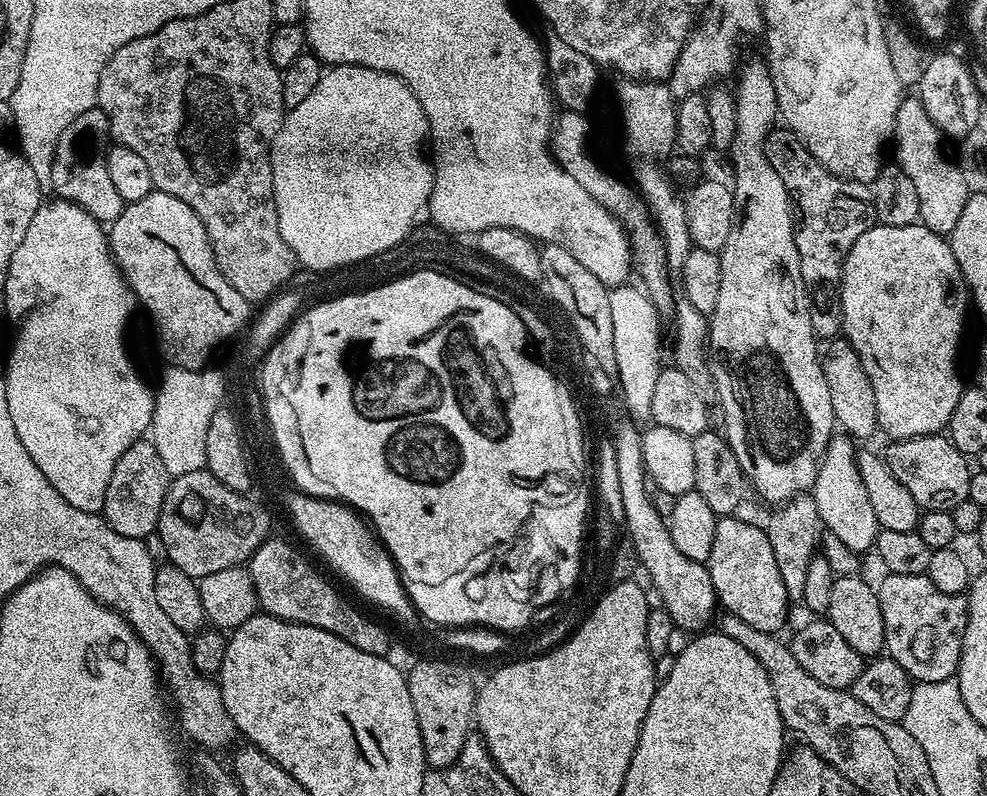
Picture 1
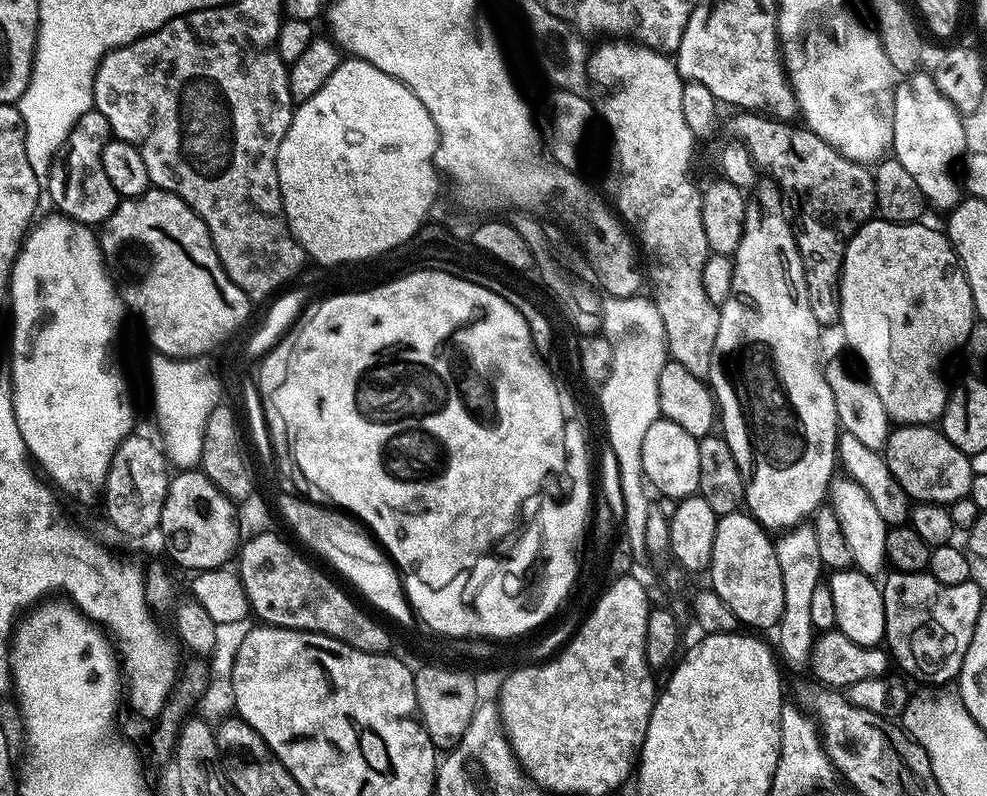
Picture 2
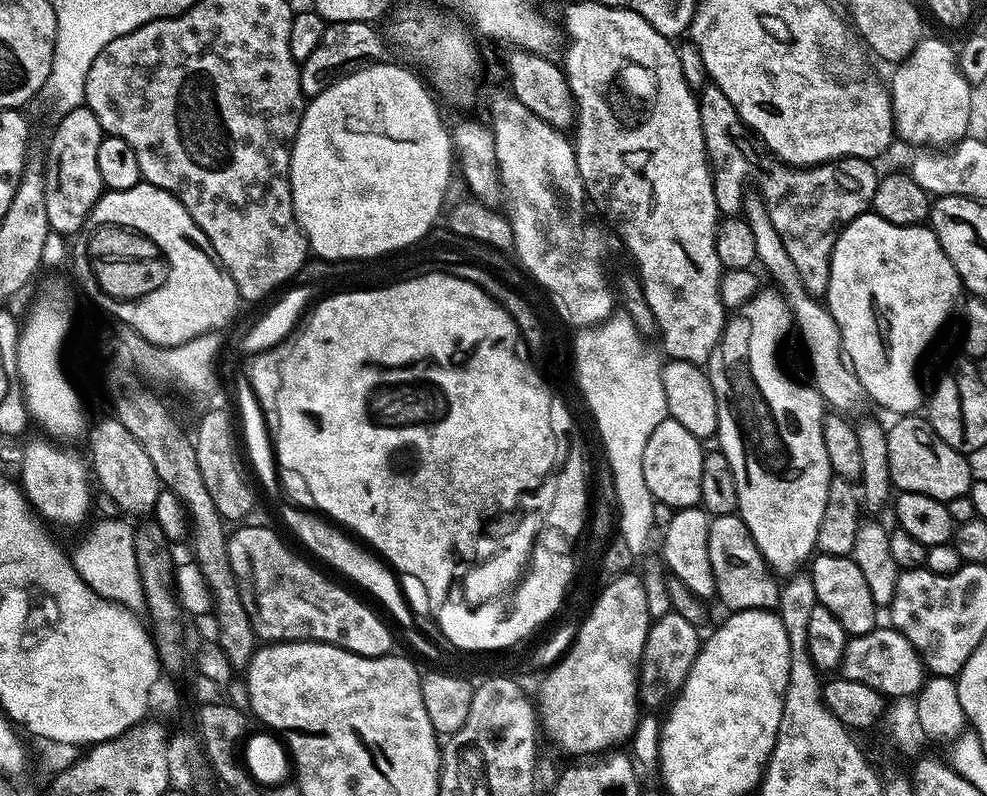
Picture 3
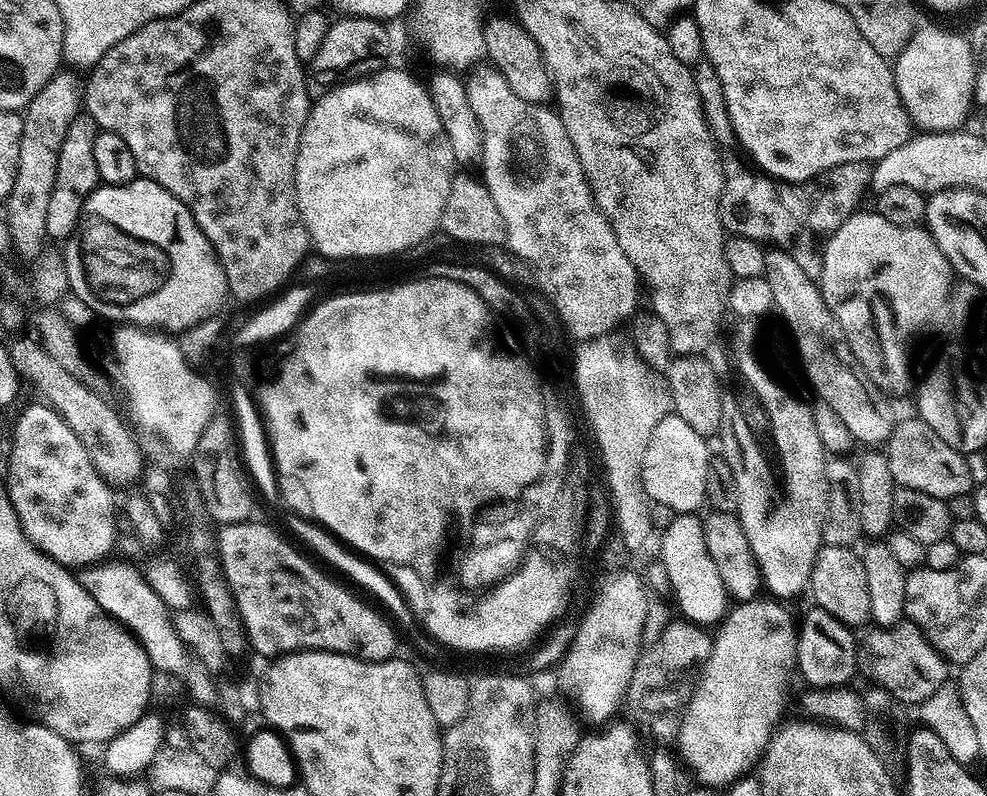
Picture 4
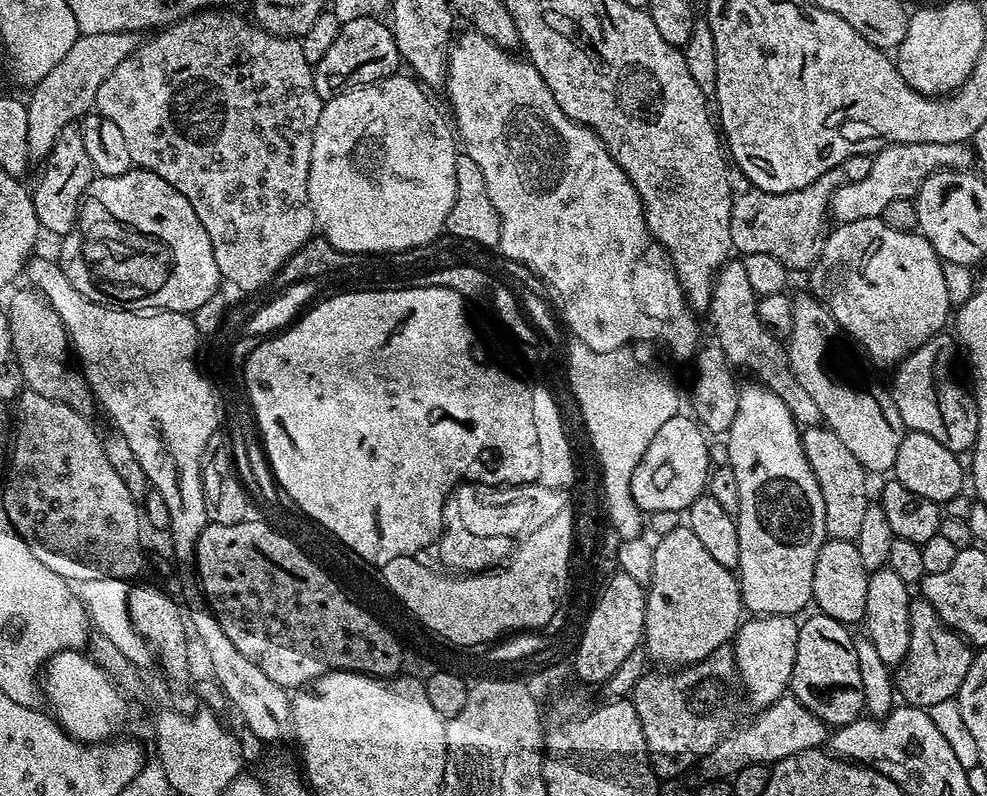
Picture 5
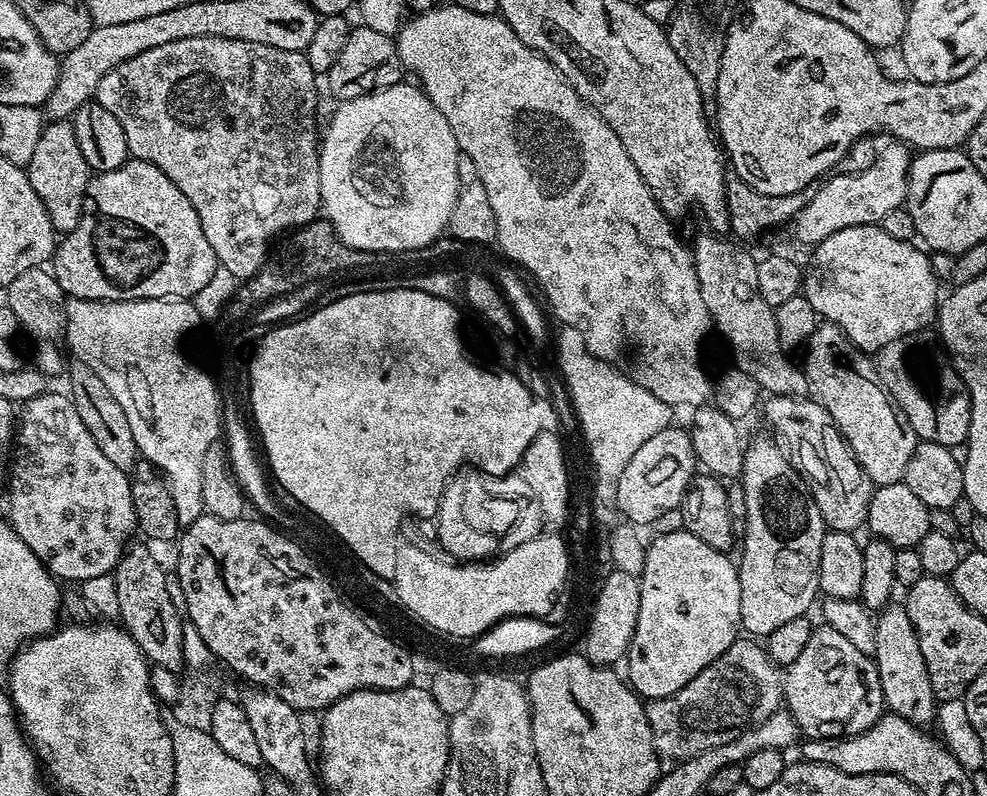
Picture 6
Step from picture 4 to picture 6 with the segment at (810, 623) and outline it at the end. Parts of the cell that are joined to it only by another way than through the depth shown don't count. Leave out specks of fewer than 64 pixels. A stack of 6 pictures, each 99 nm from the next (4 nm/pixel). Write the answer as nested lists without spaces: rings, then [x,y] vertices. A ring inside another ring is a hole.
[[[827,626],[813,627],[810,642],[806,642],[802,654],[787,665],[782,676],[782,700],[787,712],[796,720],[797,729],[810,740],[839,740],[862,734],[862,730],[870,730],[870,726],[874,726],[874,722],[878,722],[878,718],[886,712],[875,659],[862,654],[862,650],[857,650],[847,638],[842,638],[838,630]]]

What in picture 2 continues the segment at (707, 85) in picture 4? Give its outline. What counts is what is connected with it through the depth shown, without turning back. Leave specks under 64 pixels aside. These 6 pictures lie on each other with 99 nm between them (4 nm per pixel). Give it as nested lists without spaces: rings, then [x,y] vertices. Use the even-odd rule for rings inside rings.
[[[743,110],[735,115],[728,128],[747,146],[757,169],[768,168],[771,183],[783,199],[800,200],[796,221],[790,225],[806,280],[806,298],[810,298],[810,311],[822,326],[835,325],[840,319],[840,270],[848,239],[876,212],[873,173],[831,148],[807,126],[794,128],[793,123]]]

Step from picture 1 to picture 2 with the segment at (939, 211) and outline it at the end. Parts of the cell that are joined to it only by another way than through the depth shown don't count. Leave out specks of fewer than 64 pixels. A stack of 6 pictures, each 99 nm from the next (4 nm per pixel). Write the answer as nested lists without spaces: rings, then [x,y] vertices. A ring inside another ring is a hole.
[[[917,70],[897,83],[894,94],[894,138],[891,151],[894,153],[894,159],[902,162],[902,166],[906,166],[906,170],[914,177],[914,182],[918,182],[925,201],[931,207],[933,204],[936,208],[951,210],[962,199],[961,185],[958,183],[957,177],[956,180],[952,177],[952,163],[956,159],[959,161],[966,152],[964,119],[965,117],[956,108],[954,100],[945,96],[944,92],[935,84],[934,76],[927,71],[924,73],[924,70]]]

